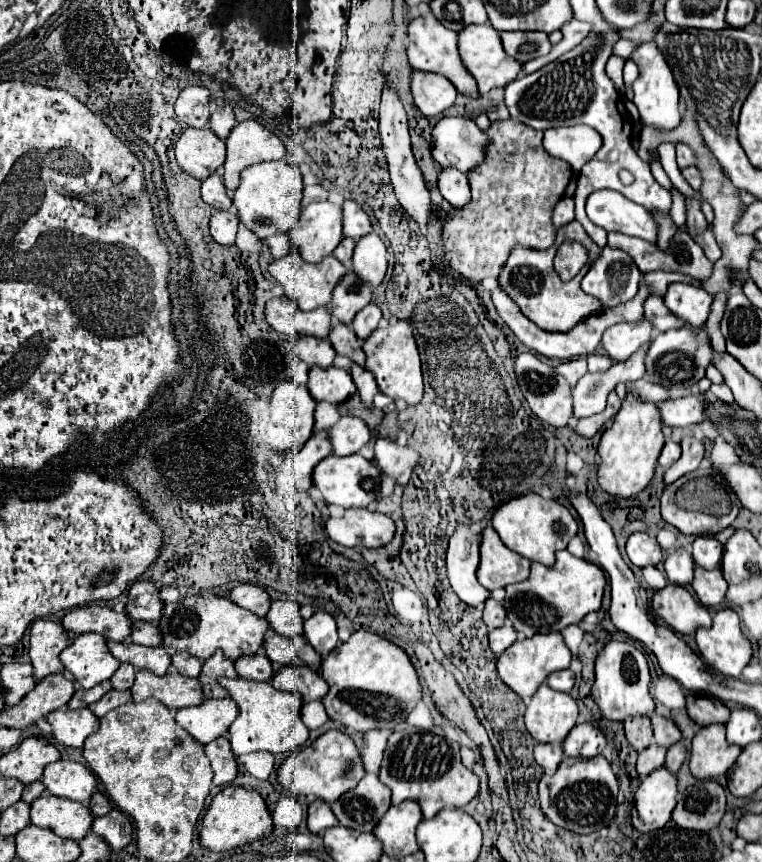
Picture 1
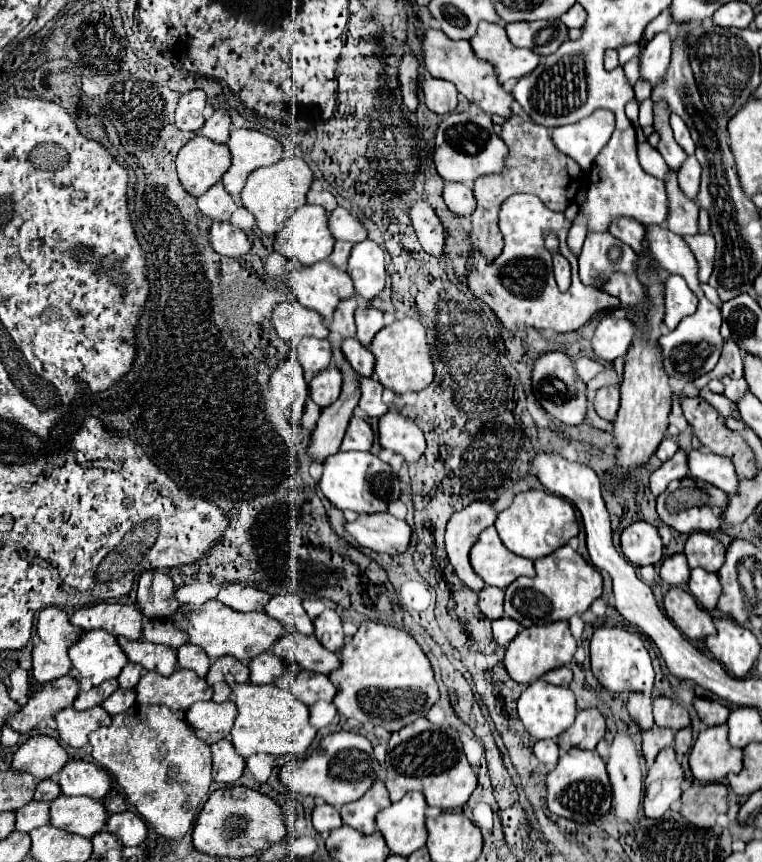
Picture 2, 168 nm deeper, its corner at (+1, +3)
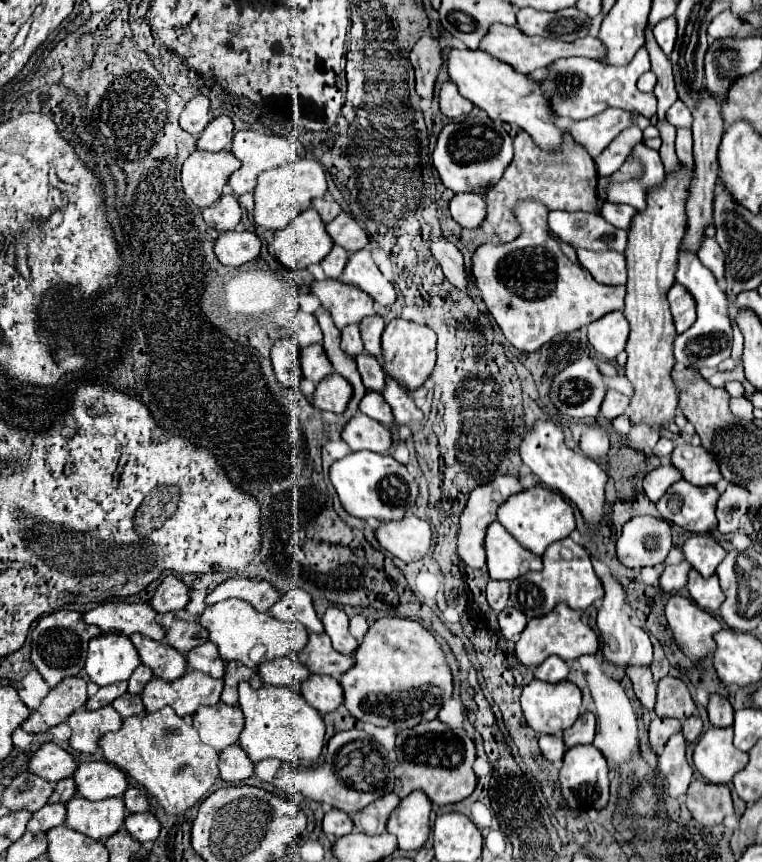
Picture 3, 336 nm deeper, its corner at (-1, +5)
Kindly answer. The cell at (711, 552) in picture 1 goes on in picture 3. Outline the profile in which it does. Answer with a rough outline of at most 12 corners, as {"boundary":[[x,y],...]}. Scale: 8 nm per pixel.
{"boundary":[[711,535],[685,541],[687,561],[711,577],[725,549]]}

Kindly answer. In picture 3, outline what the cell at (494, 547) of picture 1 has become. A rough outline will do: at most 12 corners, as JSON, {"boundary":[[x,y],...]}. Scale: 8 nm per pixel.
{"boundary":[[499,521],[487,529],[491,579],[543,569]]}

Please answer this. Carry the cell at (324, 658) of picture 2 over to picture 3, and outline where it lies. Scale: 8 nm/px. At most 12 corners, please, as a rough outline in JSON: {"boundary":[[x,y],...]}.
{"boundary":[[311,633],[297,653],[307,669],[341,677],[355,665],[353,657],[331,647],[331,639]]}

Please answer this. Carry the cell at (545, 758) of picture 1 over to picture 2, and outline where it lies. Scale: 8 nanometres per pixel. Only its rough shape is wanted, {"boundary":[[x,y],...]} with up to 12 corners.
{"boundary":[[555,739],[537,741],[535,757],[547,769],[559,759]]}

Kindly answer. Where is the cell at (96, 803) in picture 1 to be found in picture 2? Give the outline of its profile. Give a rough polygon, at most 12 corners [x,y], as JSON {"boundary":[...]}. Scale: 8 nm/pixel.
{"boundary":[[115,789],[105,795],[103,803],[109,815],[127,809],[123,795]]}

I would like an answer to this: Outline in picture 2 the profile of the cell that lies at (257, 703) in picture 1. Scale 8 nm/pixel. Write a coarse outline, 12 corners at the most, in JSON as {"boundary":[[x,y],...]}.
{"boundary":[[229,683],[239,715],[231,743],[303,757],[309,709],[277,685]]}

